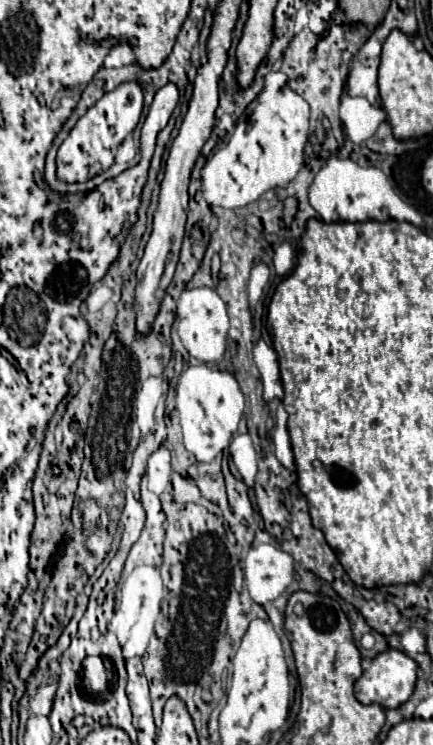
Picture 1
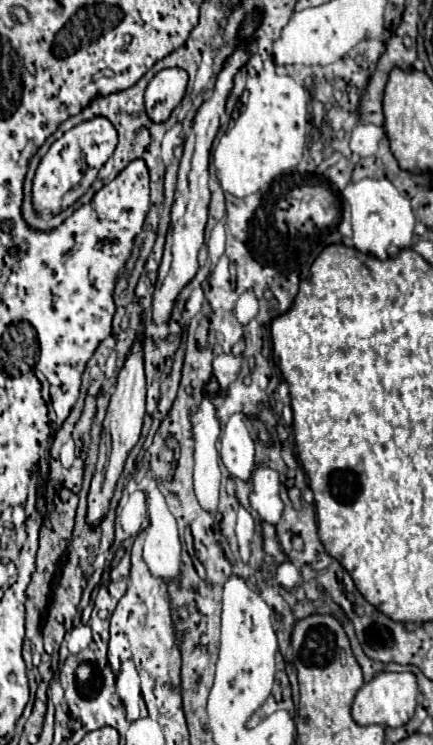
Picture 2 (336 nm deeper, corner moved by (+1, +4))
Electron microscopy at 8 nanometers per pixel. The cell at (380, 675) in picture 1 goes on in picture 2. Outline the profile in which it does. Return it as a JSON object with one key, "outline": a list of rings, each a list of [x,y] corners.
{"outline":[[[383,671],[377,673],[371,681],[363,683],[359,693],[355,695],[353,701],[353,719],[359,725],[383,725],[383,727],[401,727],[405,725],[417,707],[417,679],[411,671],[405,673],[391,673]]]}

